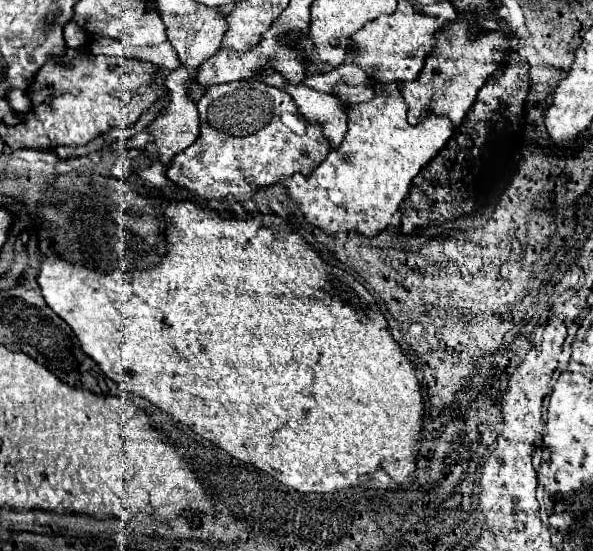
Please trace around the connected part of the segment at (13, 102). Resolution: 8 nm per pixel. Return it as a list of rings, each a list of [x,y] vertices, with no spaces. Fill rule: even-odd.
[[[8,90],[8,104],[18,112],[18,114],[28,114],[32,112],[30,98],[22,90]]]

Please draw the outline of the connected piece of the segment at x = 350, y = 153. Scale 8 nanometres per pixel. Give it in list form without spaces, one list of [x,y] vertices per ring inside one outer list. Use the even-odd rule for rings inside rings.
[[[376,84],[374,98],[370,102],[348,108],[348,134],[340,150],[330,152],[310,176],[294,174],[292,178],[286,178],[282,182],[288,198],[298,204],[300,212],[312,226],[324,230],[328,236],[334,236],[340,230],[354,230],[366,238],[374,238],[376,234],[386,230],[386,226],[392,222],[392,216],[398,212],[402,200],[406,198],[412,178],[436,157],[438,150],[442,150],[442,146],[452,136],[452,124],[446,116],[424,116],[418,126],[410,126],[406,122],[404,112],[406,104],[400,96],[398,86]]]

